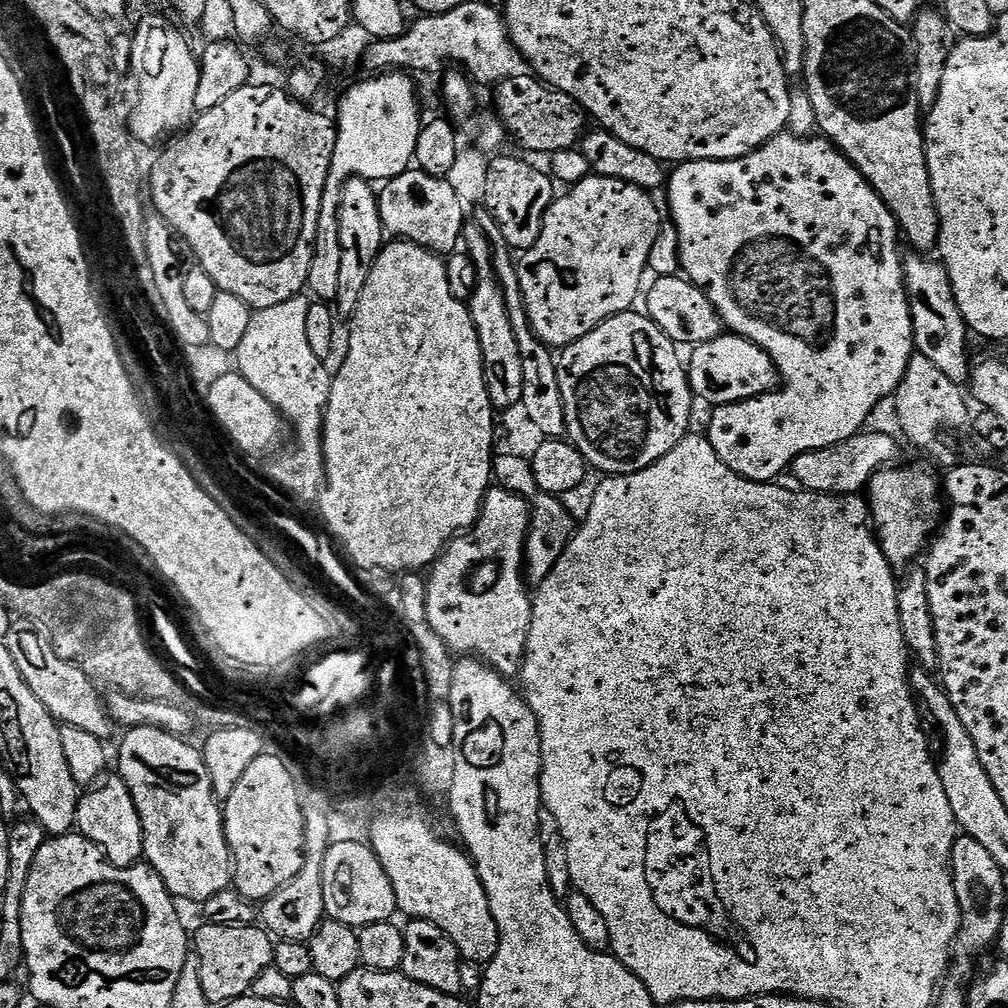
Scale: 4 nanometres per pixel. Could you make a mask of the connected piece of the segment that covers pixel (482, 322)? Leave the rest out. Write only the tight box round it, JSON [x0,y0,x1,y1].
[462,224,522,410]

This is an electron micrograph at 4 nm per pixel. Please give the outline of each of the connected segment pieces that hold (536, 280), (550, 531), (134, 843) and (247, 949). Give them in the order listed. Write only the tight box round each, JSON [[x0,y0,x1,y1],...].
[[518,174,662,350],[493,455,578,586],[76,778,144,868],[194,923,274,1005]]

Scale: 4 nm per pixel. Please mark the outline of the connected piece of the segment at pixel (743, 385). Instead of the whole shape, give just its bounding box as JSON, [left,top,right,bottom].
[686,334,778,406]

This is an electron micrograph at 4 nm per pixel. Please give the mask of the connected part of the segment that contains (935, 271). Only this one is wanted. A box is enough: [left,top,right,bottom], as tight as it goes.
[903,254,972,387]

